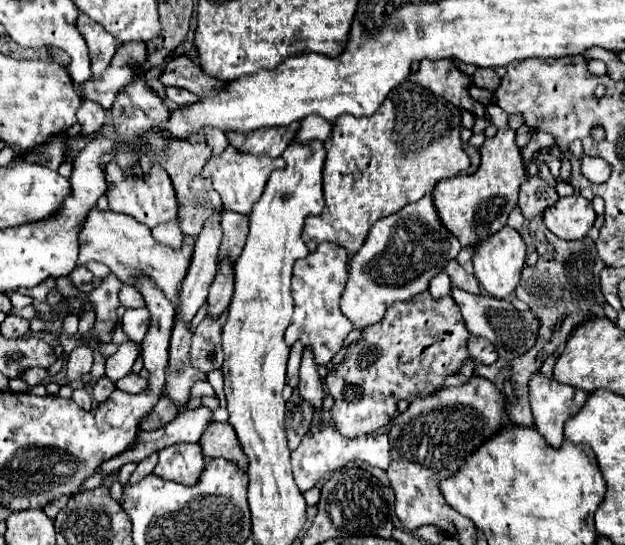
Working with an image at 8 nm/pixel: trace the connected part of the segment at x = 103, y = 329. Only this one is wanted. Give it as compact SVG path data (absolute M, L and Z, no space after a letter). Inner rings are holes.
M110 273L106 279L102 279L100 283L96 283L96 287L88 293L88 299L96 311L96 337L102 343L110 343L110 329L116 321L116 309L120 307L118 301L118 291L124 283L120 279L116 279L114 273Z

